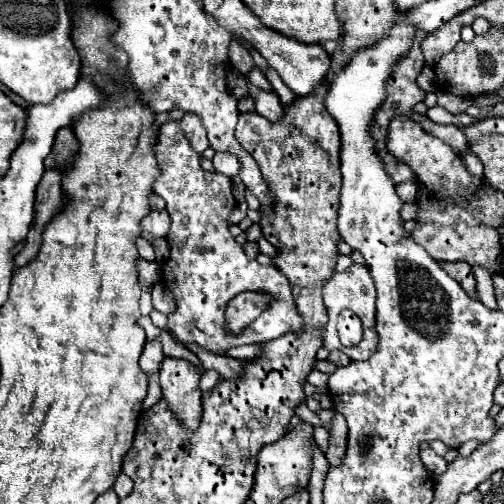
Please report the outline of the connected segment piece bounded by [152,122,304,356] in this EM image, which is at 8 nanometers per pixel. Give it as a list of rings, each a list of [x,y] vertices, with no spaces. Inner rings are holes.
[[[166,122],[158,130],[154,144],[154,156],[158,160],[160,176],[154,180],[154,192],[166,200],[166,210],[172,218],[170,232],[166,236],[170,256],[162,266],[166,288],[176,300],[174,312],[168,314],[168,330],[184,344],[198,344],[218,356],[224,356],[230,348],[242,344],[264,344],[280,338],[288,332],[300,332],[302,316],[296,308],[290,282],[276,266],[262,266],[250,262],[242,244],[228,232],[226,216],[236,206],[232,196],[232,180],[224,174],[208,174],[200,166],[200,154],[192,150],[182,136],[180,122]],[[240,292],[266,292],[272,302],[270,310],[246,326],[238,336],[230,336],[224,330],[224,308]]]

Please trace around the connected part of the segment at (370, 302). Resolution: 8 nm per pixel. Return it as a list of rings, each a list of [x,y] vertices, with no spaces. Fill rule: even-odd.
[[[352,262],[352,266],[344,272],[336,272],[330,280],[326,280],[324,288],[322,288],[322,298],[324,298],[324,304],[326,304],[326,310],[328,310],[328,322],[326,326],[322,328],[322,348],[326,350],[340,350],[344,352],[350,360],[368,360],[372,356],[372,352],[376,350],[376,344],[378,344],[378,334],[376,334],[376,286],[374,286],[374,280],[368,272],[368,266],[366,264],[358,264],[358,262]],[[348,308],[348,310],[354,310],[358,314],[358,318],[362,320],[362,326],[364,326],[364,338],[358,346],[352,346],[352,348],[346,348],[340,344],[338,340],[338,332],[336,332],[336,318],[338,314]]]

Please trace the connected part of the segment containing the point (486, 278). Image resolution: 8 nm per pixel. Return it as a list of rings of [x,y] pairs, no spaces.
[[[482,266],[472,268],[476,282],[477,294],[480,302],[488,308],[496,308],[496,296],[494,296],[494,286],[490,273]]]

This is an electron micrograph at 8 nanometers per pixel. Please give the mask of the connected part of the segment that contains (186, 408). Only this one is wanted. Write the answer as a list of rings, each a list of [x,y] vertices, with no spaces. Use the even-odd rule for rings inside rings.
[[[164,358],[160,368],[162,398],[176,420],[190,432],[200,426],[202,416],[202,392],[198,388],[200,372],[186,360]]]

